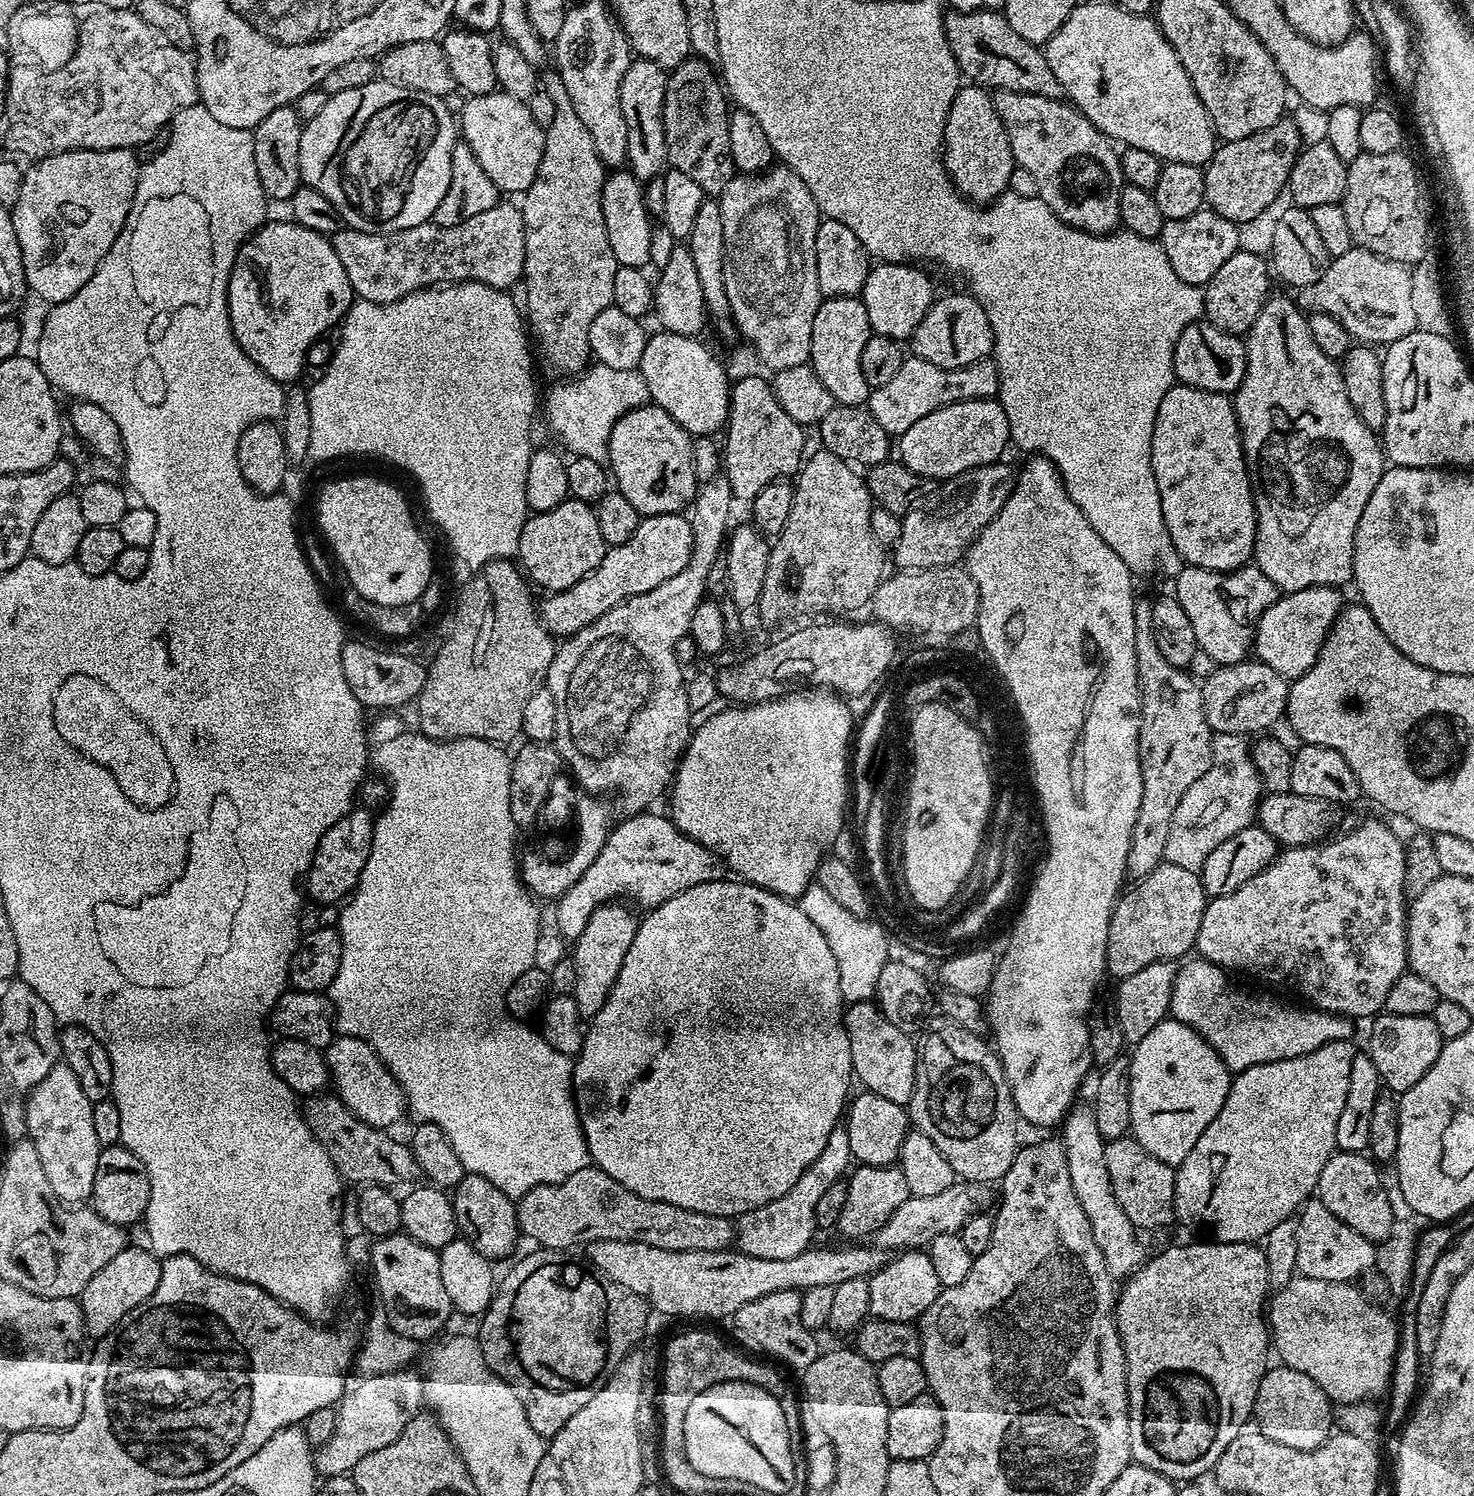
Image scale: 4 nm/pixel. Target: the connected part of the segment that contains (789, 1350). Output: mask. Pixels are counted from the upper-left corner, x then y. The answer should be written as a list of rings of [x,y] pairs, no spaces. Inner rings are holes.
[[[791,1288],[746,1302],[730,1320],[730,1324],[736,1327],[737,1341],[735,1340],[735,1343],[745,1344],[745,1346],[740,1346],[752,1354],[763,1354],[765,1357],[777,1356],[778,1359],[785,1360],[790,1367],[797,1370],[808,1368],[810,1362],[814,1362],[818,1355],[817,1337],[806,1326],[802,1326],[800,1298],[801,1293]],[[760,1352],[765,1352],[765,1354]]]

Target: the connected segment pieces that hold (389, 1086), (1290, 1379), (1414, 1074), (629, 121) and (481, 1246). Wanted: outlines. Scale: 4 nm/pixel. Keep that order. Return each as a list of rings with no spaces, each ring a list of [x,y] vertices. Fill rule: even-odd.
[[[340,1034],[330,1041],[323,1053],[335,1095],[359,1120],[375,1128],[388,1130],[391,1124],[398,1123],[406,1116],[404,1089],[393,1079],[388,1067],[380,1061],[369,1044],[353,1036]]]
[[[1269,1367],[1258,1386],[1254,1424],[1262,1434],[1266,1434],[1266,1438],[1274,1438],[1274,1442],[1282,1442],[1282,1446],[1312,1450],[1322,1446],[1333,1435],[1334,1404],[1314,1378],[1306,1378],[1306,1374],[1293,1368]]]
[[[1380,1014],[1371,1021],[1371,1024],[1372,1033],[1368,1036],[1366,1055],[1374,1062],[1374,1066],[1380,1075],[1381,1085],[1392,1094],[1403,1094],[1406,1090],[1410,1090],[1410,1086],[1414,1086],[1414,1082],[1418,1082],[1418,1078],[1422,1078],[1422,1074],[1426,1074],[1426,1070],[1430,1070],[1430,1066],[1434,1066],[1438,1054],[1444,1049],[1446,1043],[1442,1038],[1442,1034],[1438,1034],[1438,1026],[1432,1021],[1431,1016]]]
[[[633,59],[632,65],[626,70],[620,87],[620,101],[622,102],[622,118],[626,118],[626,134],[628,135],[627,167],[641,182],[647,182],[661,175],[665,171],[668,159],[668,147],[664,137],[664,95],[668,77],[665,69],[659,68],[649,60]]]
[[[465,1174],[462,1182],[451,1189],[456,1231],[468,1241],[478,1254],[482,1254],[490,1262],[497,1262],[508,1256],[516,1248],[516,1239],[521,1239],[520,1223],[516,1217],[517,1201],[511,1196],[502,1194],[496,1186],[486,1178]]]

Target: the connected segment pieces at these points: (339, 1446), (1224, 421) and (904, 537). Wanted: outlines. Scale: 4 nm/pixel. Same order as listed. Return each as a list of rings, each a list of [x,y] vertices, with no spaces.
[[[407,1367],[384,1372],[381,1376],[366,1376],[357,1379],[357,1384],[347,1389],[340,1398],[336,1408],[336,1429],[330,1434],[330,1442],[319,1445],[314,1456],[317,1473],[321,1477],[342,1476],[351,1473],[352,1469],[366,1458],[366,1454],[374,1454],[374,1450],[382,1450],[382,1446],[390,1446],[402,1430],[421,1411],[424,1404],[424,1381],[421,1373],[408,1372]]]
[[[1179,382],[1173,384],[1166,398],[1162,398],[1162,406],[1158,406],[1158,414],[1154,418],[1152,473],[1158,482],[1158,498],[1162,502],[1162,518],[1170,534],[1170,542],[1185,565],[1225,573],[1245,567],[1253,559],[1256,507],[1252,483],[1244,461],[1236,406],[1225,393],[1207,392]]]
[[[1005,462],[978,466],[943,481],[940,488],[911,508],[901,519],[901,536],[894,545],[896,568],[947,568],[965,559],[968,545],[993,520],[1010,498],[1014,468]]]

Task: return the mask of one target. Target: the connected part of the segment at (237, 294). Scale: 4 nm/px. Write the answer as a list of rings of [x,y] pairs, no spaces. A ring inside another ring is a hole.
[[[294,222],[294,244],[290,238],[278,236],[260,236],[266,234],[263,226],[248,237],[247,244],[238,250],[234,270],[228,279],[228,313],[230,326],[236,340],[245,354],[261,368],[267,376],[281,382],[296,382],[304,372],[304,359],[308,356],[308,347],[323,332],[337,327],[348,313],[354,299],[350,278],[334,254],[334,246],[329,237],[321,232],[306,230],[306,226]]]

